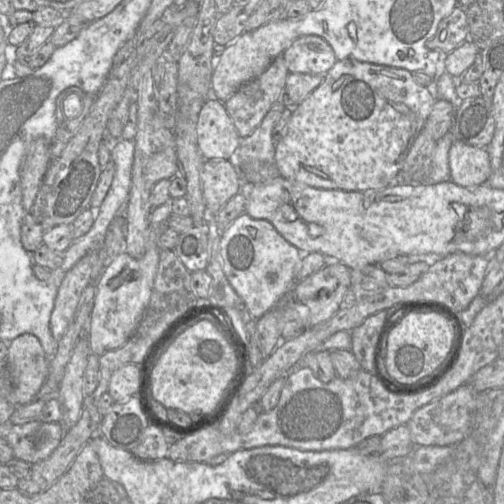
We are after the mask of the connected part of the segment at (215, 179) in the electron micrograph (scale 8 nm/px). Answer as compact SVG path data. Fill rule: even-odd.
M205 160L201 183L207 211L215 215L228 200L247 188L230 160Z

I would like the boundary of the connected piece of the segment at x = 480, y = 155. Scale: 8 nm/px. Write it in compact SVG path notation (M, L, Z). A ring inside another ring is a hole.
M454 141L449 150L451 181L462 187L485 184L491 175L490 158L485 148Z

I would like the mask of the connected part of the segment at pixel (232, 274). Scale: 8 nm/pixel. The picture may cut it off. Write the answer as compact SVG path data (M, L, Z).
M246 213L221 233L219 250L227 280L255 319L274 309L287 295L302 257L308 254L286 241L269 221L254 219Z

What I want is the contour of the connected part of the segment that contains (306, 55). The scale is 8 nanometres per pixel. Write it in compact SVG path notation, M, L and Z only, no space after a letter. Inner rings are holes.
M315 35L299 37L282 57L289 73L308 75L325 75L337 61L331 46Z

